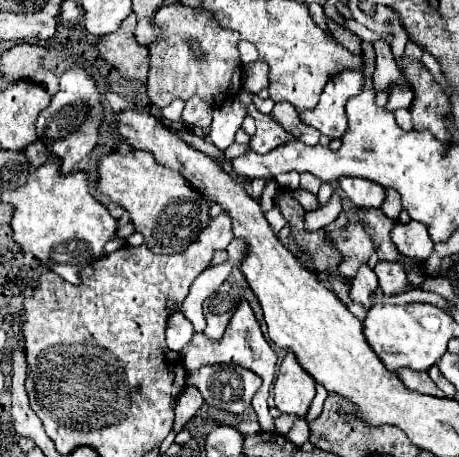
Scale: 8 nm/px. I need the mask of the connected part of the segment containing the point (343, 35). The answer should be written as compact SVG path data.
M328 20L328 26L330 26L330 30L332 30L332 36L334 36L334 40L338 40L338 44L342 44L346 50L354 52L356 56L362 56L362 48L360 48L362 40L360 40L358 36L354 36L352 32L348 32L348 30L344 30L342 26L334 24L332 20Z

